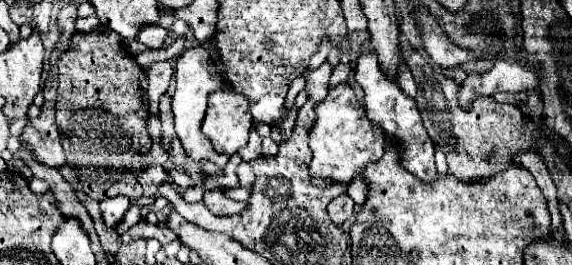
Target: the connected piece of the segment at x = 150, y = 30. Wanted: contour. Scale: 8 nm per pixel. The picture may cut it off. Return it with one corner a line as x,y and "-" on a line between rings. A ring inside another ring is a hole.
145,25
137,33
137,41
145,43
151,49
161,49
167,39
167,29
161,25

